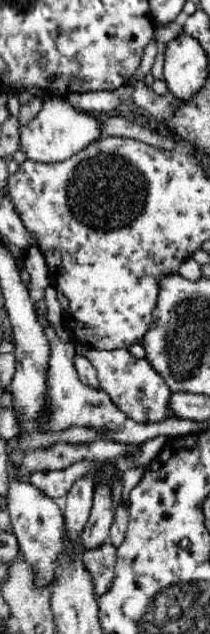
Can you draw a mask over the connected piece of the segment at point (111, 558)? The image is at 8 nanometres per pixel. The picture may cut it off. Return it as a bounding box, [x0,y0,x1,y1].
[81,542,117,596]

